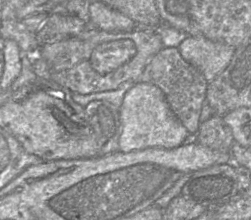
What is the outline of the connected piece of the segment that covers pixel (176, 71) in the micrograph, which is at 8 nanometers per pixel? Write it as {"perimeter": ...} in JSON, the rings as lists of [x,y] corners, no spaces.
{"perimeter":[[[163,47],[146,65],[138,82],[159,87],[175,116],[189,134],[196,134],[200,127],[200,114],[206,98],[208,81],[203,74],[180,54],[178,47]]]}

